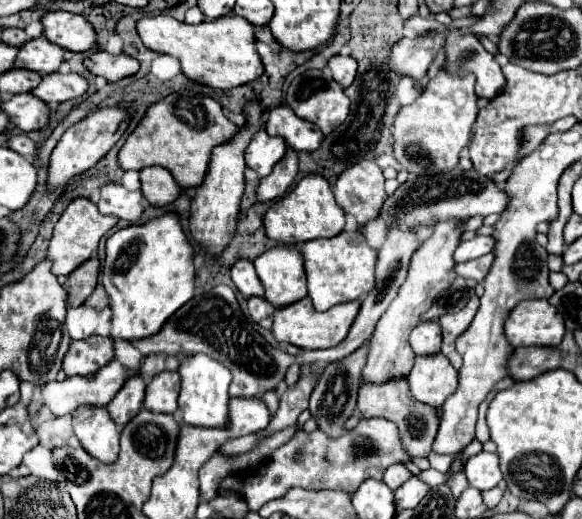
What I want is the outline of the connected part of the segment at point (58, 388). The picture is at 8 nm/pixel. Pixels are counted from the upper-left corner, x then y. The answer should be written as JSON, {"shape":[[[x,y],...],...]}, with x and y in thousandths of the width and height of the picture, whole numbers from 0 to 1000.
{"shape":[[[194,692],[191,699],[184,699],[177,711],[170,711],[163,723],[153,726],[115,726],[112,734],[95,734],[95,738],[81,738],[81,746],[70,750],[70,761],[77,769],[77,776],[84,780],[84,788],[95,800],[122,800],[129,796],[132,784],[139,780],[156,780],[156,784],[184,784],[184,776],[201,761],[201,753],[215,742],[215,734],[229,723],[235,723],[235,711],[218,711],[211,707],[201,692]]]}

